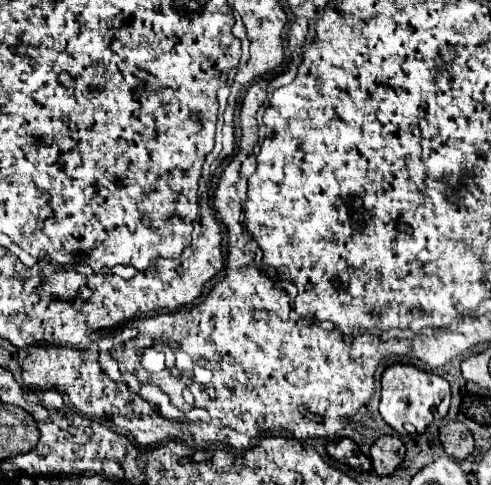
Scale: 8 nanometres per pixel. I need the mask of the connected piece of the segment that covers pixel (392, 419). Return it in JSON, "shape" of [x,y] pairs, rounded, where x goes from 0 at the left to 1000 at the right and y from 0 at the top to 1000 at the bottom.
{"shape":[[[802,751],[778,771],[778,825],[774,825],[774,858],[778,866],[819,895],[819,874],[835,870],[851,895],[864,895],[872,874],[888,866],[904,866],[916,841],[916,792],[888,771],[851,763],[831,751]]]}

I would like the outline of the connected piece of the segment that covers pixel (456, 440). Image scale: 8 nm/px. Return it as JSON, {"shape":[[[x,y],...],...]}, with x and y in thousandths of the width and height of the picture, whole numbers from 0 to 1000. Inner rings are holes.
{"shape":[[[912,870],[896,878],[896,911],[912,940],[929,953],[945,953],[965,932],[961,891],[937,870]]]}

